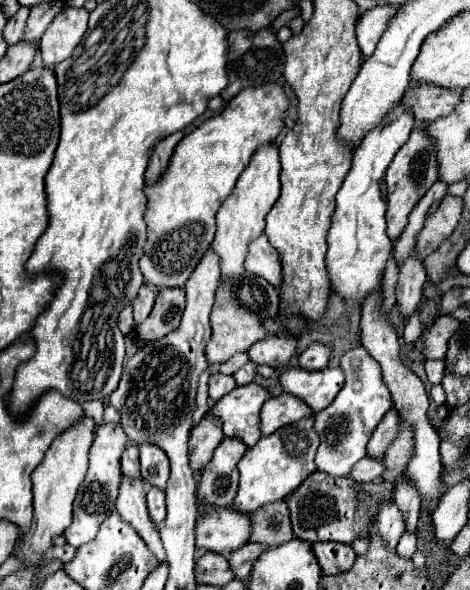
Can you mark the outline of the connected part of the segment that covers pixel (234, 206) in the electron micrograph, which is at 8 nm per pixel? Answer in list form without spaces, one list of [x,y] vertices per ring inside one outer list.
[[[262,148],[256,152],[256,158],[252,158],[252,164],[240,174],[240,180],[236,182],[236,188],[232,196],[220,206],[220,212],[216,214],[218,232],[212,242],[212,250],[220,258],[220,276],[222,280],[240,276],[244,272],[244,260],[248,254],[248,244],[264,234],[264,218],[274,206],[274,202],[280,196],[280,160],[278,160],[278,148]]]

